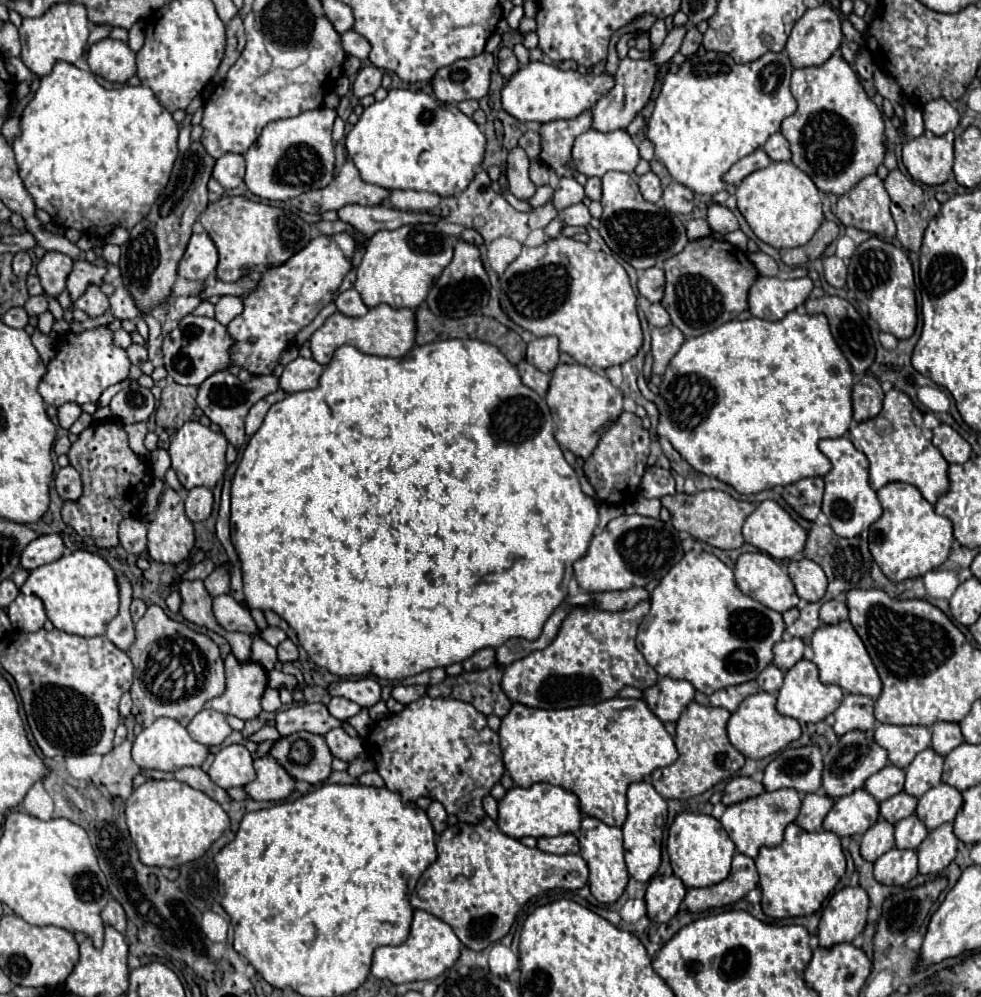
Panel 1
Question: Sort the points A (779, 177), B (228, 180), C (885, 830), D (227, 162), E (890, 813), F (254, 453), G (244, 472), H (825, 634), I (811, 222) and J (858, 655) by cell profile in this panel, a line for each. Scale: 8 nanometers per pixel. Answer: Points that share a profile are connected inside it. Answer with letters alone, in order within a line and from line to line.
A I
B D
C
E
F G
H J

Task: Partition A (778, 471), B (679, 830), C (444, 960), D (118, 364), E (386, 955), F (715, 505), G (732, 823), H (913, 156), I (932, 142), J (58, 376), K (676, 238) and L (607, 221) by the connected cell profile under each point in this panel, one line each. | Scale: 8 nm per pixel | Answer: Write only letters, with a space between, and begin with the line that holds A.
A
B
C E
D J
F
G
H I
K L

